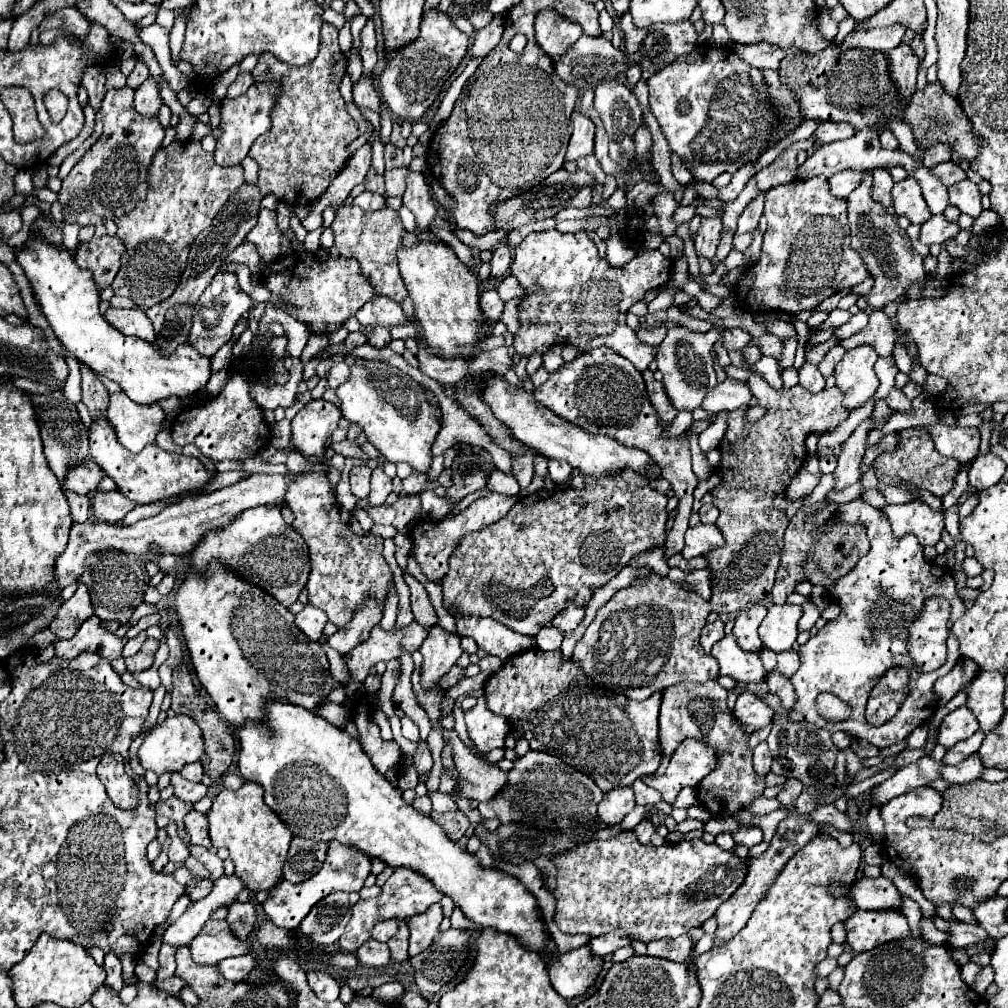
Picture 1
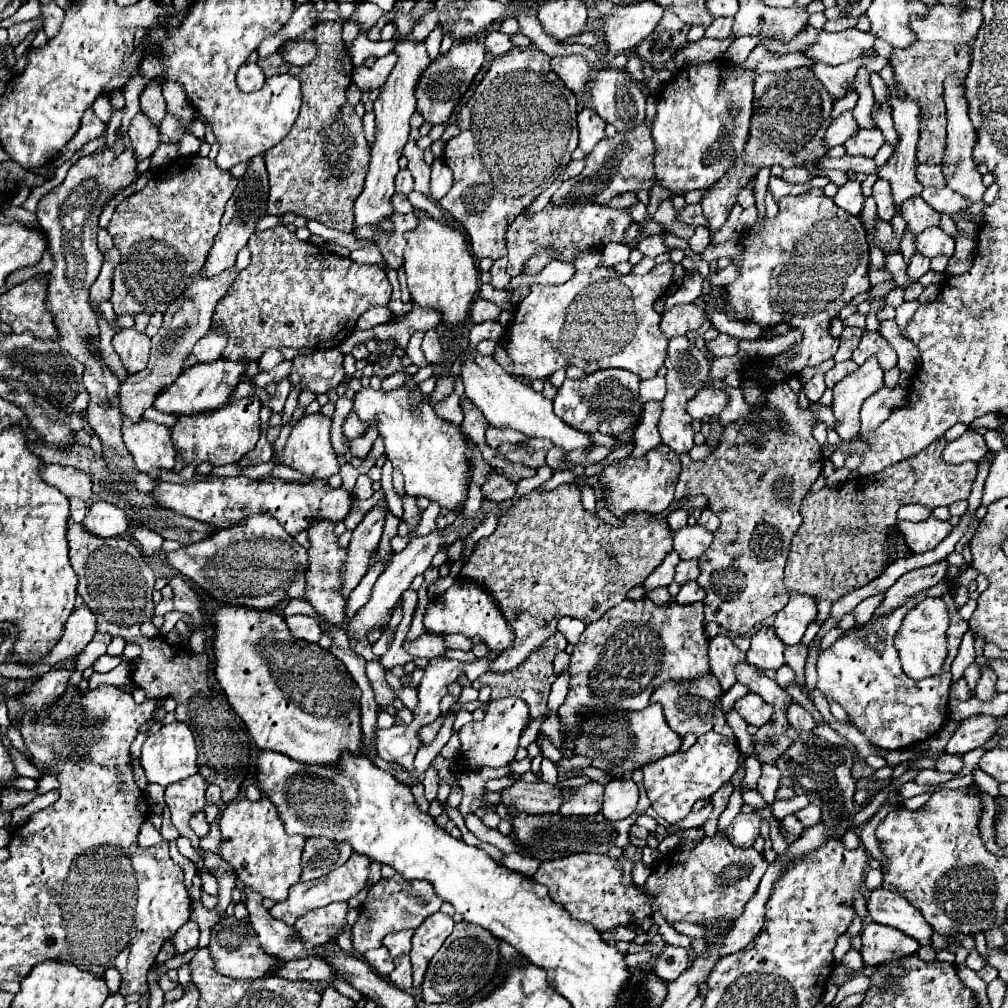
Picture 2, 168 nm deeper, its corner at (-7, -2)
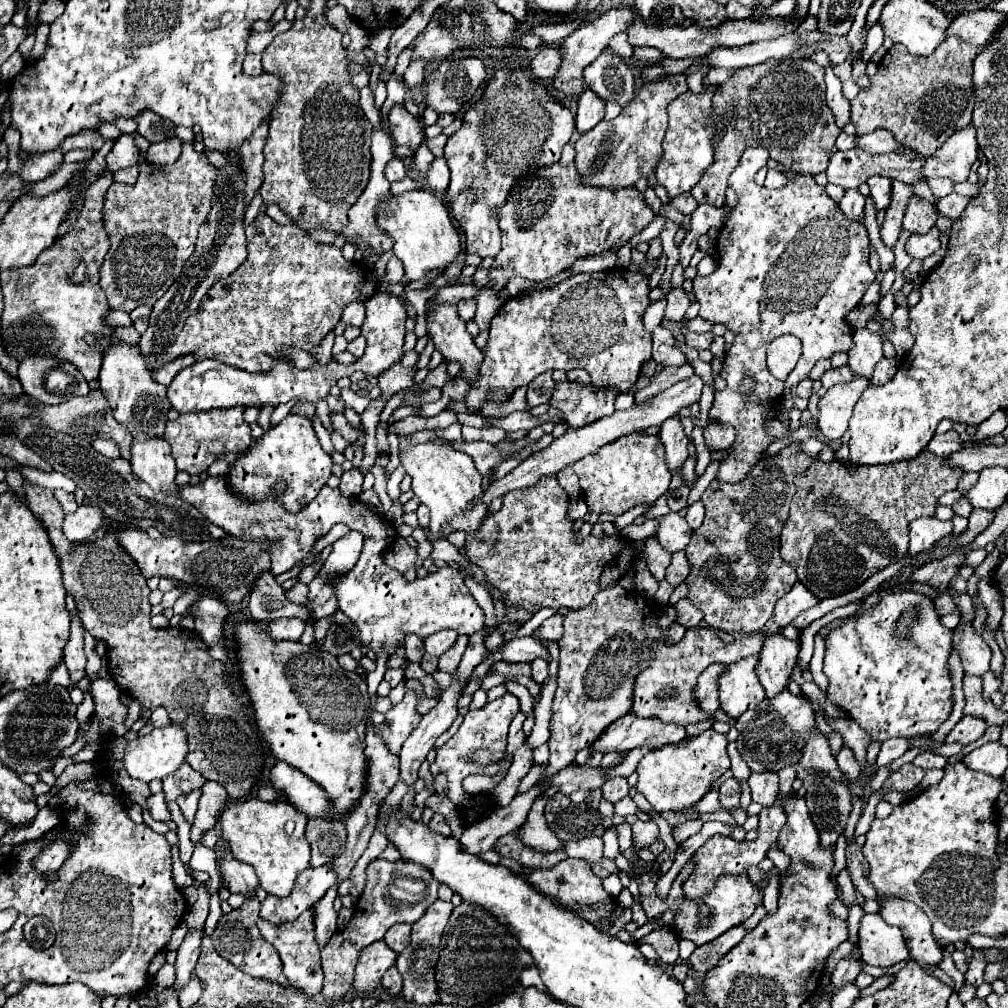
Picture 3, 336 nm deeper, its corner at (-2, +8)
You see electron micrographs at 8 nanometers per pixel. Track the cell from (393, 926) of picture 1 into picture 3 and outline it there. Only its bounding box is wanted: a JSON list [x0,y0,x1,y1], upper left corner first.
[384,924,410,954]

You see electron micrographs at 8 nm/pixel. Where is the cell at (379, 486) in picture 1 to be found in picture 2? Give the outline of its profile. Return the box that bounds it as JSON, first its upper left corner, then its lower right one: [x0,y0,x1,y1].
[341,504,387,600]

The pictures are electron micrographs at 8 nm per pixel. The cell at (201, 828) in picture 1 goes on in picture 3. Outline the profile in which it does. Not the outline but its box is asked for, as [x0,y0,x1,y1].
[176,790,200,824]

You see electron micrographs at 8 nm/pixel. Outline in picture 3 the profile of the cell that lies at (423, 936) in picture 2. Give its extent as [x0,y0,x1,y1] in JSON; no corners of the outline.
[396,900,452,1004]

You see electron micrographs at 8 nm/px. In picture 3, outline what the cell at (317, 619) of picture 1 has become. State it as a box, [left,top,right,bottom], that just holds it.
[266,618,306,640]

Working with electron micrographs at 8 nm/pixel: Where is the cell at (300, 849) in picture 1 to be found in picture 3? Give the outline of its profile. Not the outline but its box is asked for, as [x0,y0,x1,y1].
[306,820,346,866]

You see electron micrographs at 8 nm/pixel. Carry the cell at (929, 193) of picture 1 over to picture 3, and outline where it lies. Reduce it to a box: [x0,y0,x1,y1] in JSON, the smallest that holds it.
[926,178,954,198]

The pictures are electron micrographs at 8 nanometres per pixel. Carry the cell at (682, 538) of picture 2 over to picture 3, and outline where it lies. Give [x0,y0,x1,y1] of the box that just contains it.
[656,512,692,552]

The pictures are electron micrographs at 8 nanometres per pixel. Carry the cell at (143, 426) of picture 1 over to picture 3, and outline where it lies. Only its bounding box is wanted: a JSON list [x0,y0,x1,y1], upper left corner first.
[130,436,178,494]

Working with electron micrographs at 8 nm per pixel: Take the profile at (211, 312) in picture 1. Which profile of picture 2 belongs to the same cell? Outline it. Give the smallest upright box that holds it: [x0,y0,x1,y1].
[183,332,227,370]

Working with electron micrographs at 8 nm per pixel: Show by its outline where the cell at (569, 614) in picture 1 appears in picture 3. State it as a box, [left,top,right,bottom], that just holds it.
[540,614,564,640]

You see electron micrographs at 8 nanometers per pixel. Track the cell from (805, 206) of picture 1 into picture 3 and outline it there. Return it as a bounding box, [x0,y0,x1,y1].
[694,147,874,482]

